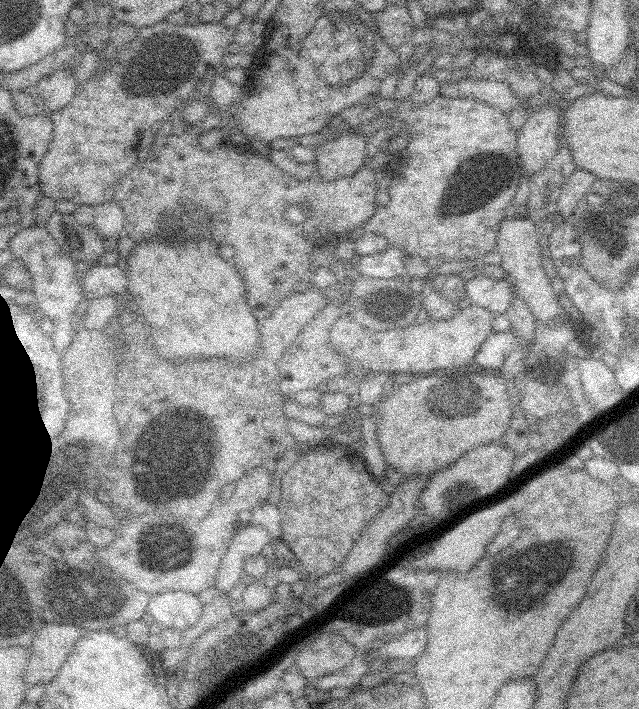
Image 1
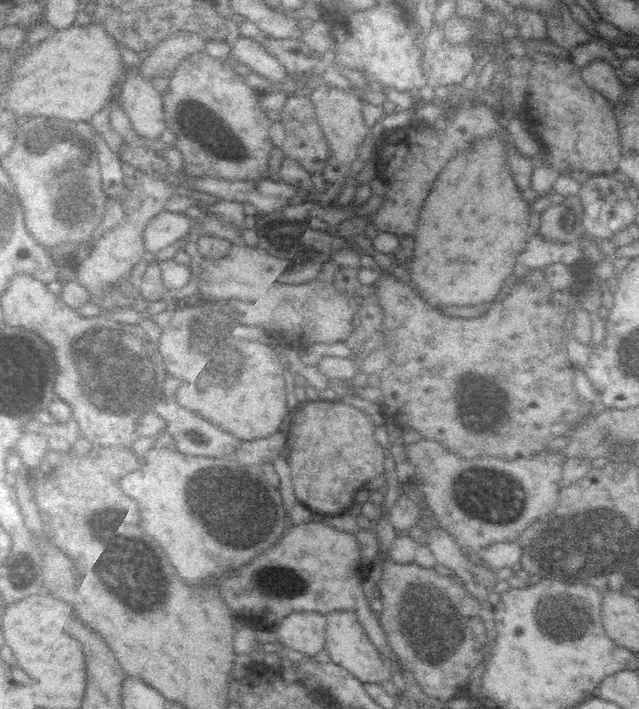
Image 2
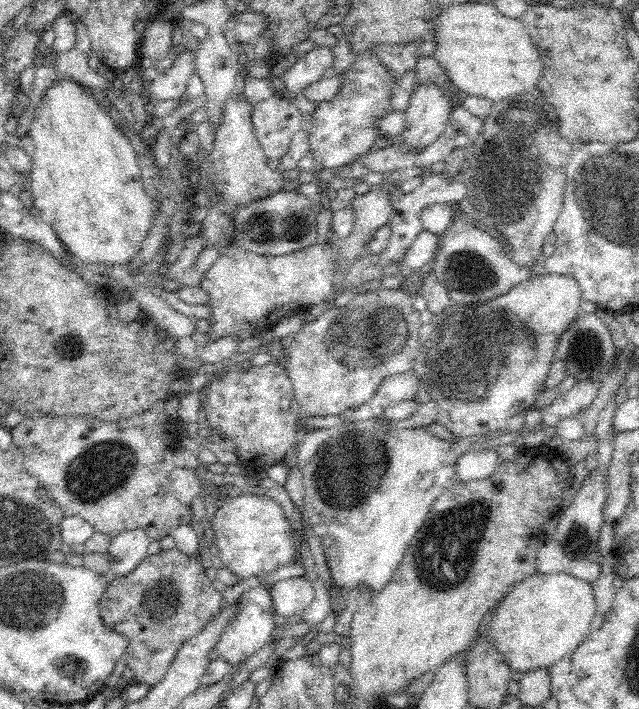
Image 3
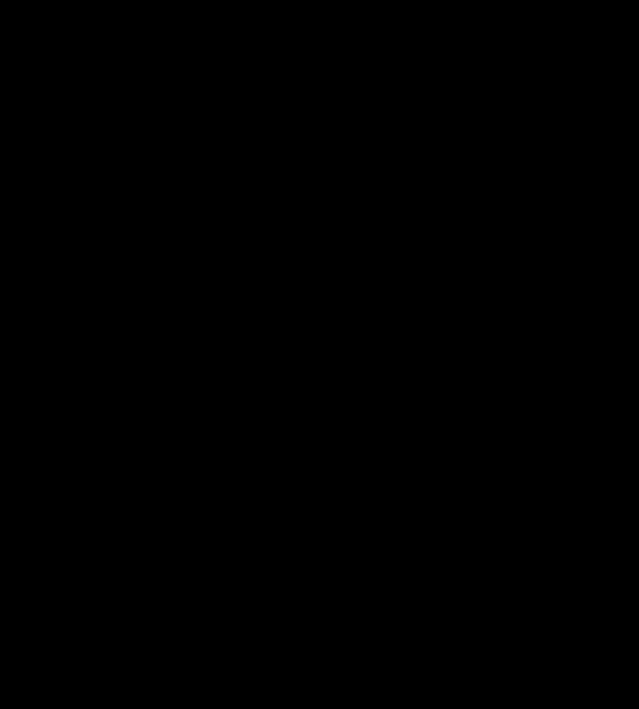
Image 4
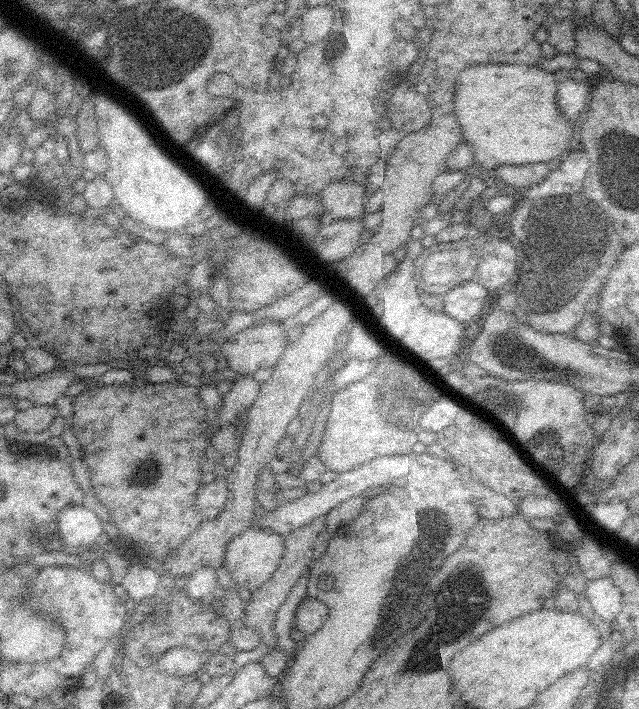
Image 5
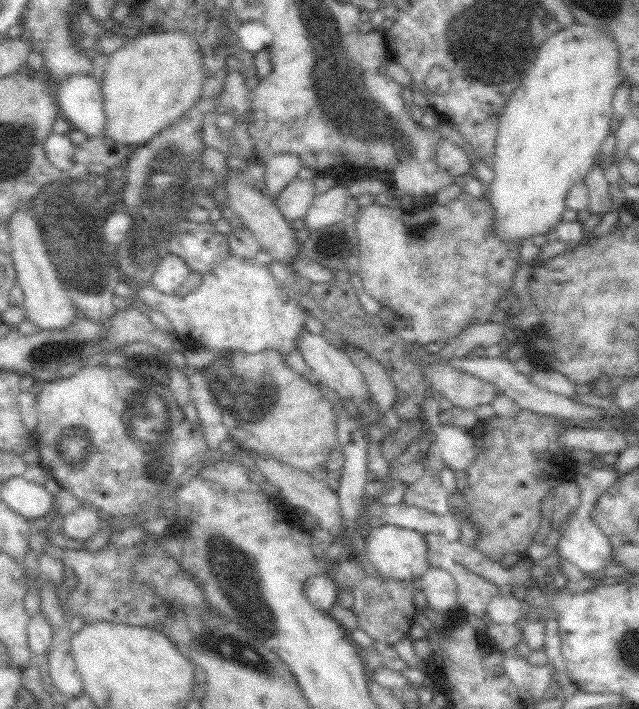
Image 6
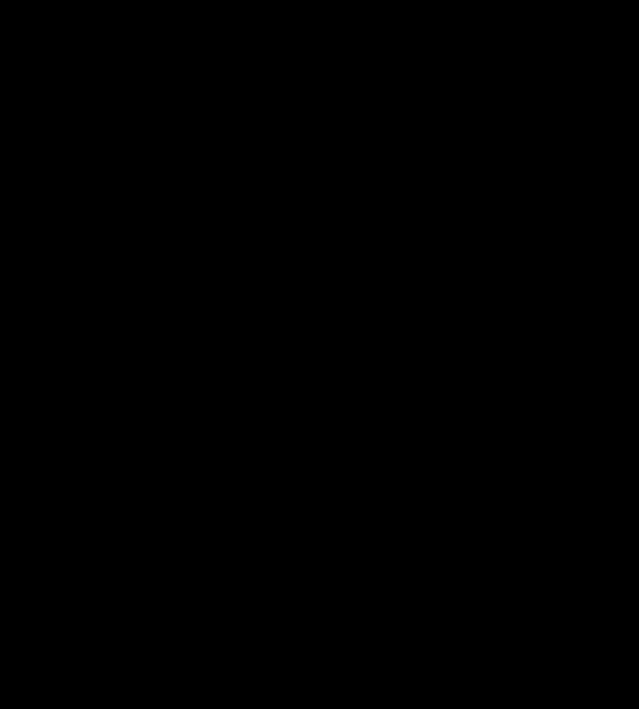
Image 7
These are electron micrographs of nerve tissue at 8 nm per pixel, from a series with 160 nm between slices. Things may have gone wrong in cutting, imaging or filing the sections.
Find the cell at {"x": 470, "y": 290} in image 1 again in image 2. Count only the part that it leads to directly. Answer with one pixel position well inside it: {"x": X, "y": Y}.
{"x": 168, "y": 228}

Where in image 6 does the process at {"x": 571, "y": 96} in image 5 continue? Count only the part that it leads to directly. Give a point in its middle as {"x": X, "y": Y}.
{"x": 79, "y": 97}

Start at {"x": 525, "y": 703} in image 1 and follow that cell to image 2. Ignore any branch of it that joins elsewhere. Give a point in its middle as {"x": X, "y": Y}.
{"x": 143, "y": 706}

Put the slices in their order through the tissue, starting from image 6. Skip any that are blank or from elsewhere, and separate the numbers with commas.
6, 5, 3, 2, 1

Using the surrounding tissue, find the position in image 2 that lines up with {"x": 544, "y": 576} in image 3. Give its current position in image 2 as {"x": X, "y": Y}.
{"x": 58, "y": 599}

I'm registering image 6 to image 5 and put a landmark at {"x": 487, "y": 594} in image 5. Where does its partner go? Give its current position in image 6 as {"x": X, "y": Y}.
{"x": 156, "y": 600}

